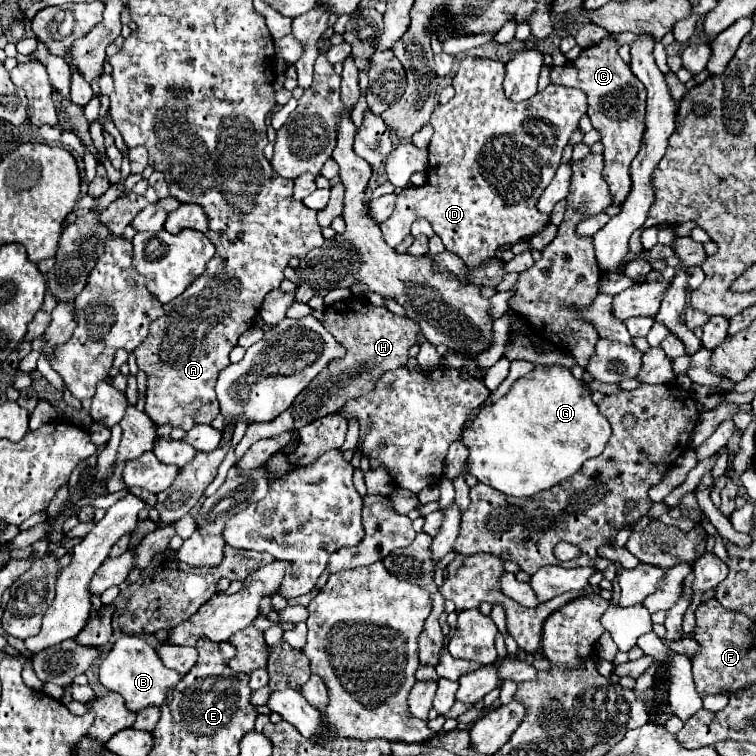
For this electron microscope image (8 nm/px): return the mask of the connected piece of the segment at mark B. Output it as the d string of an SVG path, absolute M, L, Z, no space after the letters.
M122 635L110 649L110 653L102 659L100 665L100 683L116 691L124 697L126 707L130 711L140 711L148 705L162 705L170 701L172 689L180 681L180 673L176 669L168 669L162 665L156 651L138 635Z

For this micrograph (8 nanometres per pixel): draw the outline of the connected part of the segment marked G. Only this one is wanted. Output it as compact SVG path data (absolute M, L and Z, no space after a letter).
M536 365L534 371L516 379L502 399L492 407L484 407L478 417L464 427L462 441L470 451L470 475L506 495L528 497L566 481L580 471L586 459L598 457L610 439L610 431L608 419L598 413L598 405L592 401L592 391L584 381L576 379L572 371L562 365Z

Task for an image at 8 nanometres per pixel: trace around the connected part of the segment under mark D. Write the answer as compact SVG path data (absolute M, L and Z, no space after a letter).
M464 57L458 63L458 73L452 79L456 95L446 105L438 105L432 113L434 135L428 145L430 163L426 171L426 183L422 187L404 187L398 193L394 213L380 225L384 239L390 247L398 247L416 219L430 221L434 233L442 239L444 247L456 253L468 269L478 267L484 259L496 257L504 247L514 245L522 239L530 239L540 233L548 223L550 215L536 209L536 201L542 191L550 185L562 151L570 141L570 135L578 129L578 121L586 115L586 95L580 89L562 87L550 83L544 91L534 97L514 103L504 97L504 63L488 57Z

